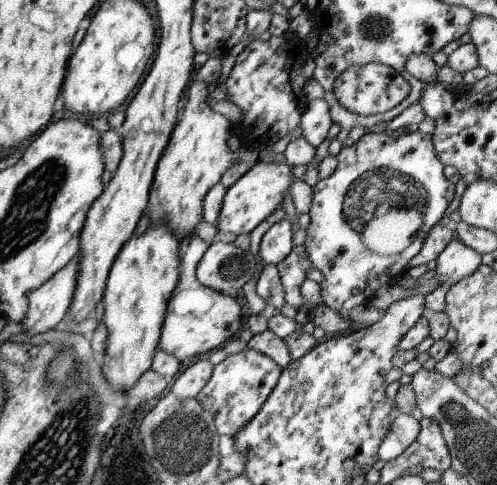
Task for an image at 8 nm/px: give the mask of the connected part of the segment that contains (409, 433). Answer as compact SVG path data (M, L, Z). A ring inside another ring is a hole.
M399 413L380 445L379 458L386 463L398 458L416 440L420 429L421 424L411 414Z

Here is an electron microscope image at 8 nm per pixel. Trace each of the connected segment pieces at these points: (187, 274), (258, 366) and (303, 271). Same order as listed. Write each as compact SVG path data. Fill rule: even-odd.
M198 235L190 237L183 257L184 270L170 297L161 328L159 348L164 352L174 354L180 362L184 358L194 361L196 356L202 356L210 350L223 347L235 339L243 328L243 311L236 298L226 296L213 288L206 288L196 276L199 260L208 247L209 244L206 244Z
M246 347L243 351L227 356L213 367L213 373L204 388L195 396L213 416L219 434L233 436L249 423L272 392L281 375L281 368L269 356Z
M294 246L292 252L276 265L285 290L285 302L297 310L304 304L300 285L308 279L307 272L314 267L305 246Z

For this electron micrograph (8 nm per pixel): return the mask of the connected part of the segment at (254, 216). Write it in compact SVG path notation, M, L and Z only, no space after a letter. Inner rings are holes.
M257 161L255 165L247 166L245 174L226 191L216 228L218 231L236 236L250 234L260 222L264 222L282 204L286 192L290 190L294 181L292 167L286 162Z

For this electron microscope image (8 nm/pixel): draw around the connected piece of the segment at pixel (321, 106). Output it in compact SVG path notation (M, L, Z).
M325 99L309 100L301 116L301 128L304 137L315 149L326 140L333 120Z

